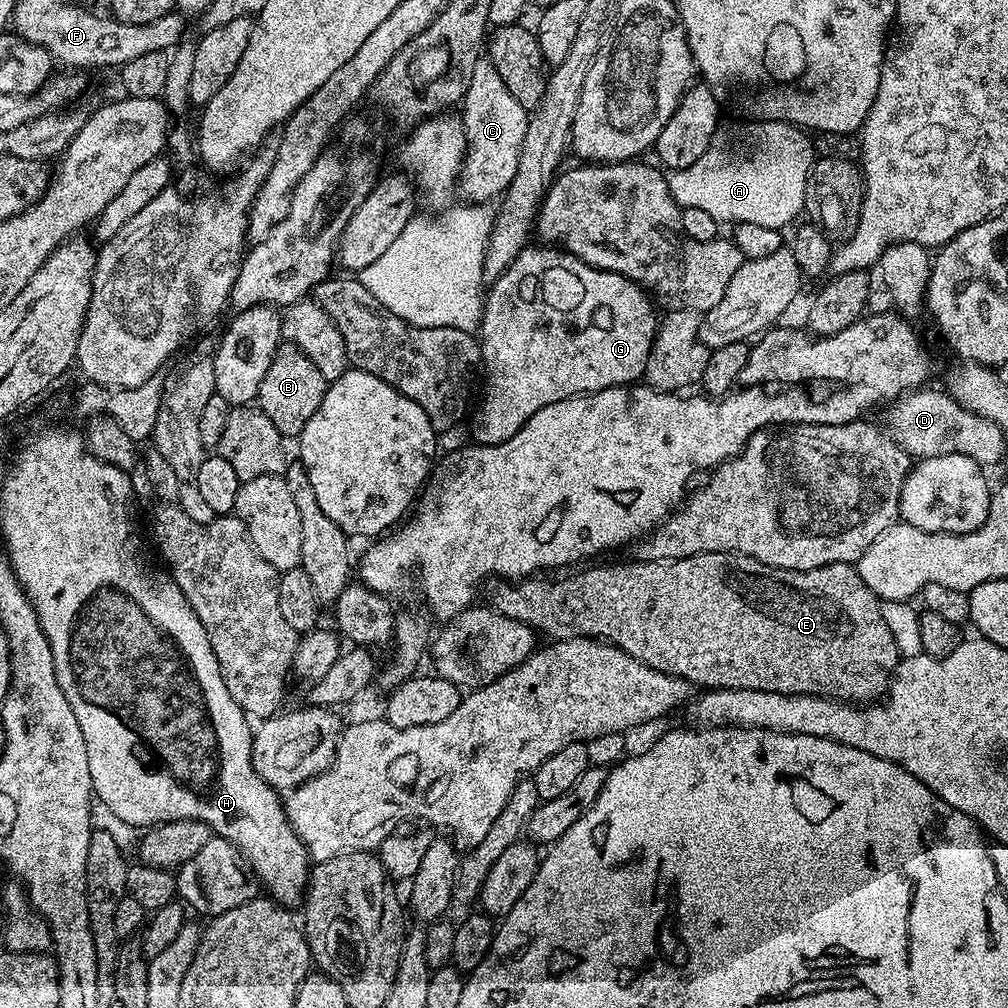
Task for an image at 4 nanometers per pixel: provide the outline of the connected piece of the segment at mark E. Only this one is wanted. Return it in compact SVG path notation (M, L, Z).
M703 552L702 554L694 554L690 558L678 558L677 560L642 560L637 559L636 564L604 564L601 568L588 568L585 572L576 572L573 576L568 576L565 580L544 580L548 578L525 578L515 582L496 582L496 585L488 592L487 603L493 612L502 614L511 620L517 620L523 624L529 624L537 633L545 632L548 638L552 640L569 640L575 636L588 636L592 640L602 640L612 644L615 648L621 648L626 654L630 654L630 658L634 658L638 662L642 662L646 666L650 666L659 672L665 672L671 676L677 676L683 680L688 680L697 689L711 690L714 688L741 688L742 690L770 690L771 692L785 692L786 694L810 694L811 696L830 696L841 702L876 702L881 699L888 691L890 683L890 674L895 672L896 665L900 663L902 657L898 646L894 646L894 637L890 634L886 622L882 618L882 610L880 609L881 601L874 593L868 589L862 582L862 578L856 572L855 567L851 564L827 564L826 566L818 566L814 570L786 570L785 568L771 568L762 562L758 562L752 556L738 556L734 552Z

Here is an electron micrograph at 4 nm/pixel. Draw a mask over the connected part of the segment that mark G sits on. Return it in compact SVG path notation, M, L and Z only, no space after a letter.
M525 246L514 258L514 262L509 266L498 279L491 281L486 292L484 301L484 315L480 318L478 329L478 339L480 341L480 354L482 357L482 376L484 372L484 397L480 400L480 405L471 413L472 416L472 437L477 444L501 444L509 440L542 406L550 406L550 402L562 402L571 396L587 396L590 392L606 390L607 388L618 388L631 385L639 381L644 376L644 371L650 358L652 343L656 341L658 335L658 315L649 293L645 292L640 285L627 280L625 276L619 276L617 272L602 272L599 268L591 268L586 262L582 262L578 257L571 256L556 246L539 246L532 248Z

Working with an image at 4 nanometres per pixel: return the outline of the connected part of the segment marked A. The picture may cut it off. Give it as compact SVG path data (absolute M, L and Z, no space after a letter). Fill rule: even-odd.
M744 122L741 128L721 131L694 166L675 170L668 176L668 192L681 209L706 210L706 214L717 222L732 220L733 225L753 224L787 229L787 224L804 212L806 178L814 163L813 141L803 135L807 136L797 125L783 122Z

